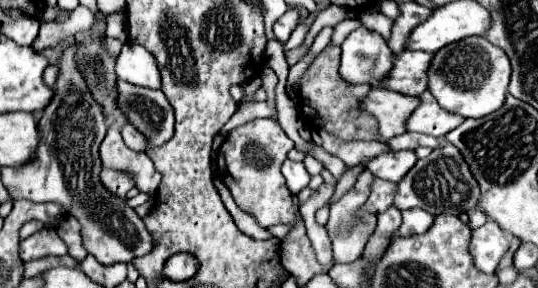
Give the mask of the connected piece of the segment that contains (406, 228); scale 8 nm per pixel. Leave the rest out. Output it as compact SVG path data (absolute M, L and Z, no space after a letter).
M415 208L415 210L405 210L403 212L403 224L399 226L397 232L391 234L391 238L407 238L407 236L415 236L415 234L423 234L433 226L435 216Z

